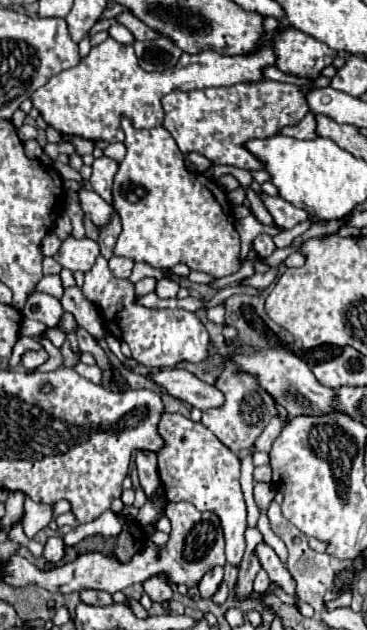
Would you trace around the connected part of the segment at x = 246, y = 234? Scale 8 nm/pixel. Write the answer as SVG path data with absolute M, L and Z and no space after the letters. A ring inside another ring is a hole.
M245 216L241 220L237 220L237 232L241 236L241 256L239 258L245 258L247 256L247 248L251 246L253 238L259 236L259 234L269 234L269 236L275 236L281 232L281 228L277 224L271 224L271 226L265 226L261 224L255 216Z

